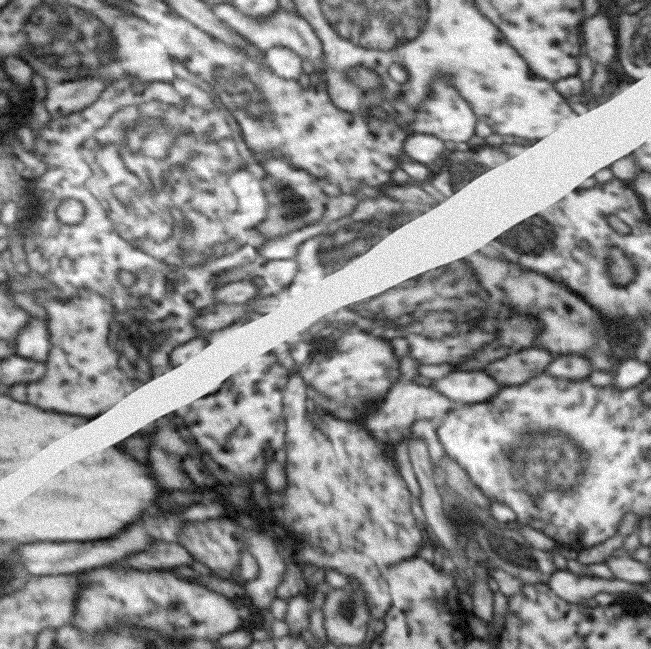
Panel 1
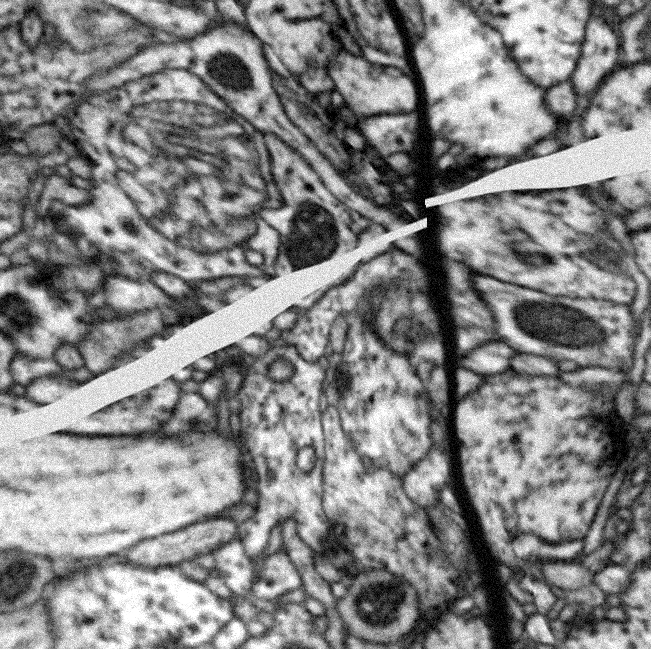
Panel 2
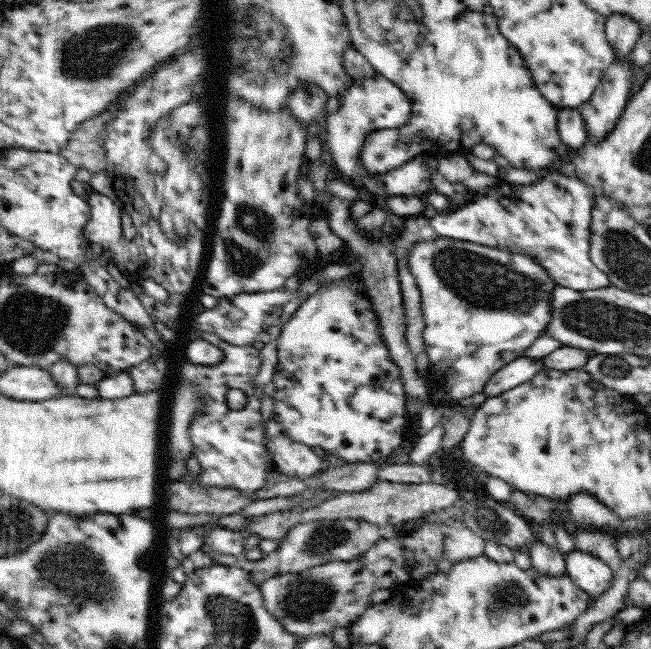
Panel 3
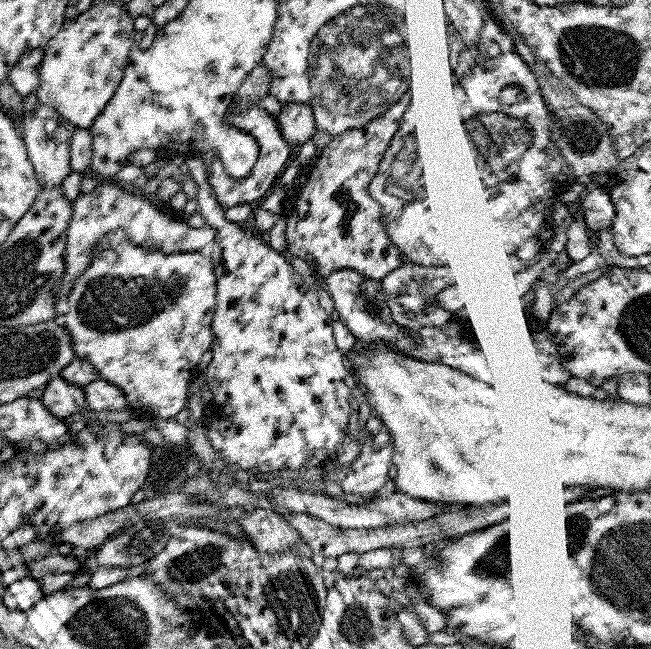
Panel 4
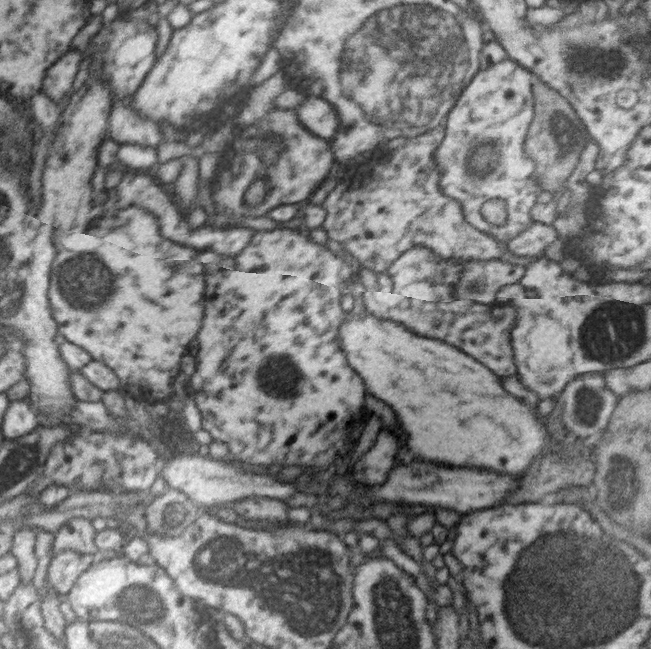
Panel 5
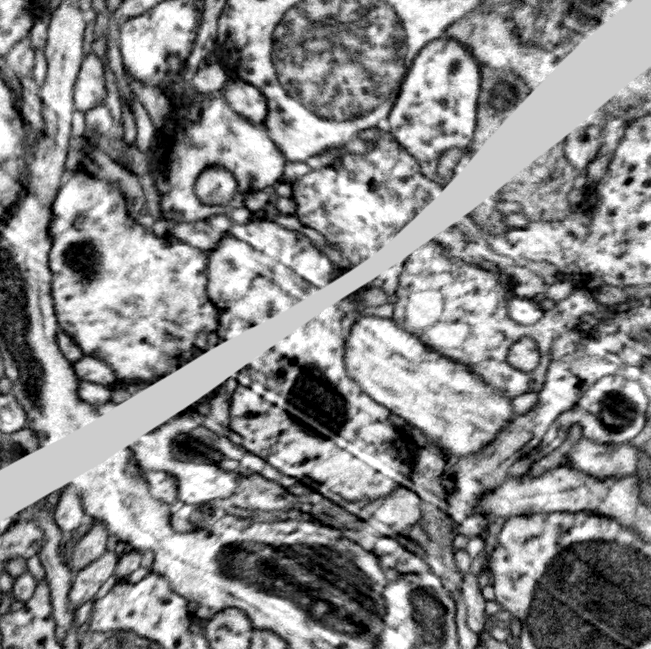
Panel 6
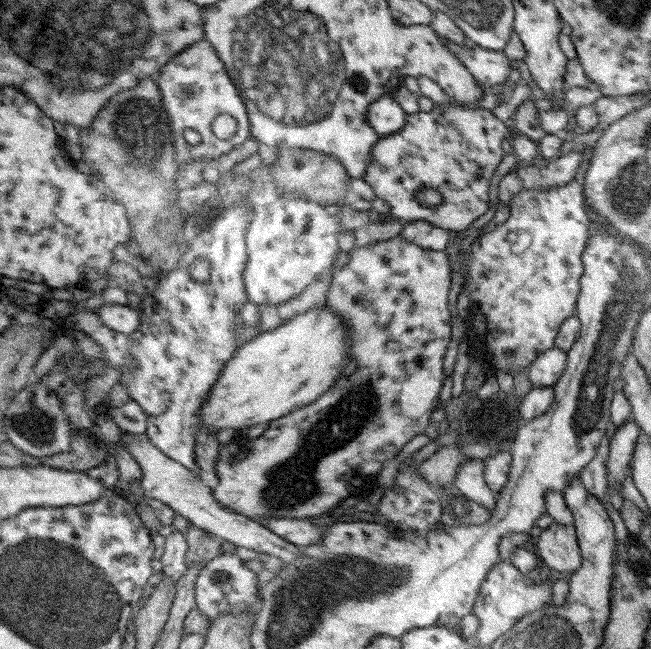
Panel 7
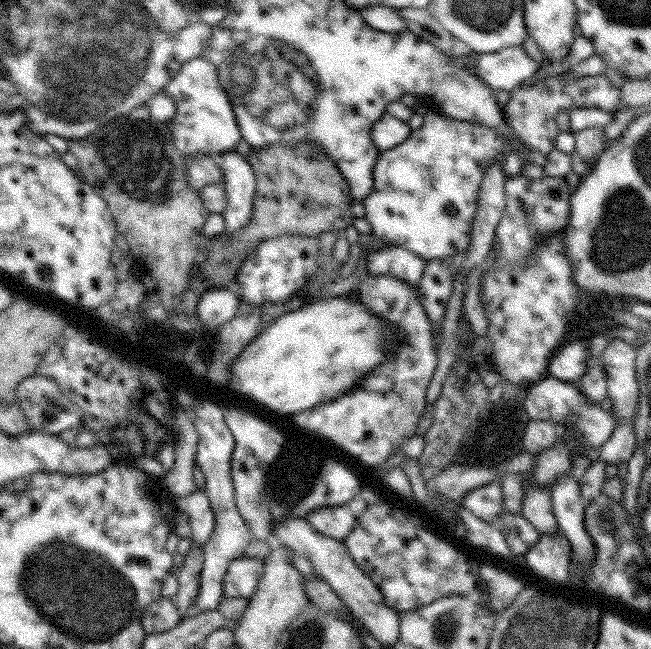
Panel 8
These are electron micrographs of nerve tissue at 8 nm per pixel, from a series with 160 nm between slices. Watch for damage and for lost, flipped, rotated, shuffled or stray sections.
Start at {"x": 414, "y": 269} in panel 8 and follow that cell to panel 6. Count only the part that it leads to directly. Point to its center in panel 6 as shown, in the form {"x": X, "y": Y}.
{"x": 205, "y": 235}

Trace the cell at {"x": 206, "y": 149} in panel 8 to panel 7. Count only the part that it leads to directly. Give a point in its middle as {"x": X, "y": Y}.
{"x": 199, "y": 91}

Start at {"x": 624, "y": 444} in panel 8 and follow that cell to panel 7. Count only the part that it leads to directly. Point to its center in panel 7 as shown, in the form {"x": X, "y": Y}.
{"x": 621, "y": 445}

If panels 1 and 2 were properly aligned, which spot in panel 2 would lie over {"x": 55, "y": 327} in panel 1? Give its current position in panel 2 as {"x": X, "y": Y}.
{"x": 86, "y": 322}

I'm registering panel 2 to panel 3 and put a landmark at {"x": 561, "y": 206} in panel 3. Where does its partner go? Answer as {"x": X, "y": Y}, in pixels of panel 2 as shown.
{"x": 537, "y": 205}

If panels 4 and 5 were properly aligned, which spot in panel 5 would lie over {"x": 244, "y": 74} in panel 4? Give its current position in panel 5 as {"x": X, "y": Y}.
{"x": 276, "y": 64}

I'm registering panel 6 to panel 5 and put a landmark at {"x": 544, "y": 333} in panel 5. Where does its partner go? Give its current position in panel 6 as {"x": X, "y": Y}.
{"x": 576, "y": 342}

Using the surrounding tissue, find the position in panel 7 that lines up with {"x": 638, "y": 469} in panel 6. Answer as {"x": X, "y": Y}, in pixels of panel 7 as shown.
{"x": 14, "y": 468}

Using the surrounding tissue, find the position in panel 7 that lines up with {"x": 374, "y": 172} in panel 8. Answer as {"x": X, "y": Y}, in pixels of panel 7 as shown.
{"x": 384, "y": 154}

